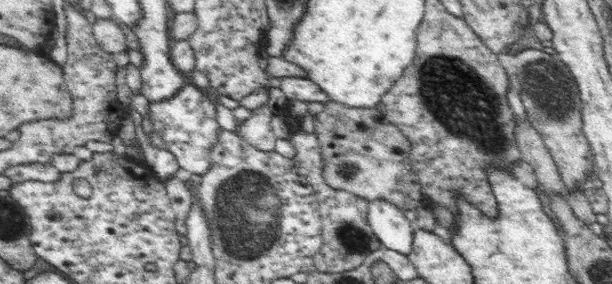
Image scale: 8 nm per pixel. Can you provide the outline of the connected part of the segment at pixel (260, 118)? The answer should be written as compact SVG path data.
M267 105L260 106L253 111L250 119L238 123L236 133L260 151L274 151L277 138L270 126L273 116L273 112Z

